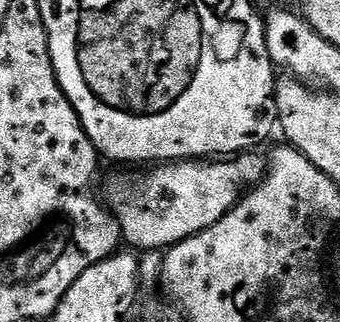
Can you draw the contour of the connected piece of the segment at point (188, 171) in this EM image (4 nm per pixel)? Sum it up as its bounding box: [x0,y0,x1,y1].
[103,151,268,251]

